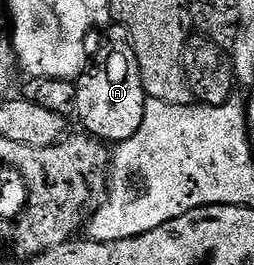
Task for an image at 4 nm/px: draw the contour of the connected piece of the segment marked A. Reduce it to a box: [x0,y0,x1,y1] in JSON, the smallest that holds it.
[74,33,148,145]

